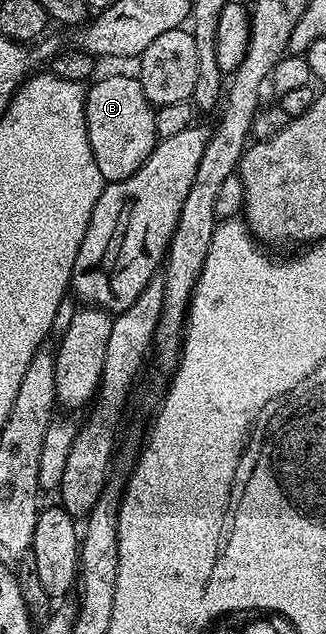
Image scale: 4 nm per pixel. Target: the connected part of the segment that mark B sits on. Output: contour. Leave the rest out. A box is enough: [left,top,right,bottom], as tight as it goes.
[85,75,157,183]

